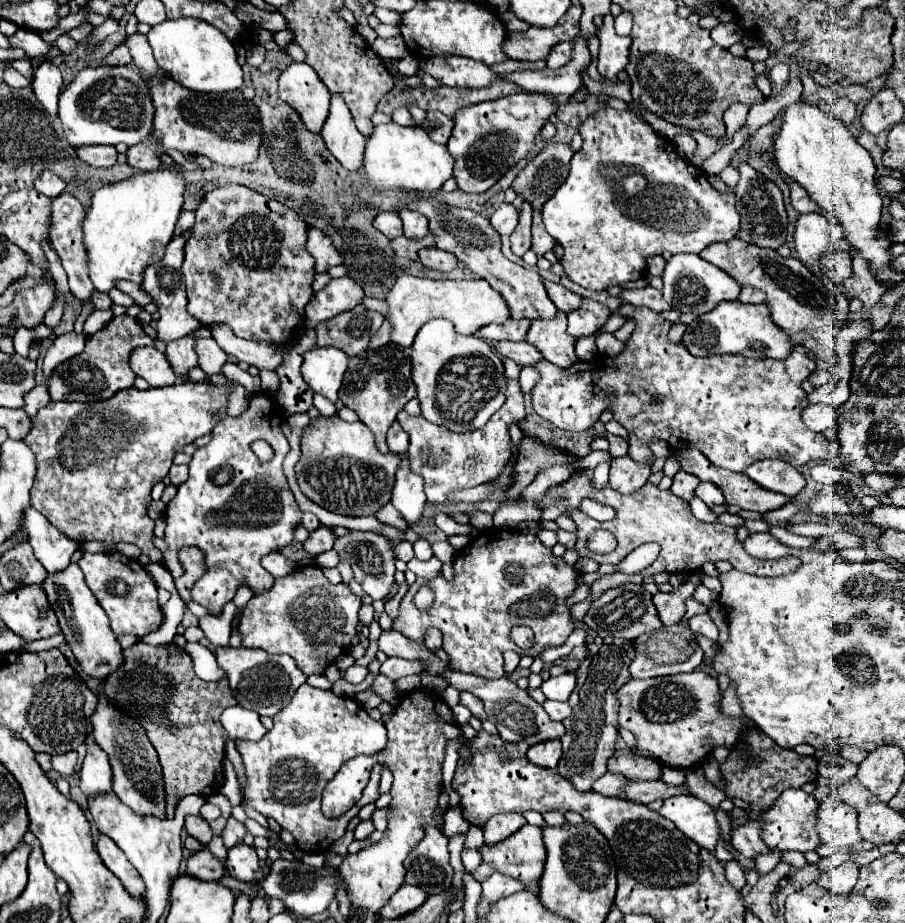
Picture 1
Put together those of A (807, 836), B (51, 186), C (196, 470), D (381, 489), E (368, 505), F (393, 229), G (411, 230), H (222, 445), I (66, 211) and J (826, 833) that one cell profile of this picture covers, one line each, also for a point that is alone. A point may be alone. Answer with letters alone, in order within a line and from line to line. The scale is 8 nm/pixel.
A
B
C H
D E
F
G
I
J

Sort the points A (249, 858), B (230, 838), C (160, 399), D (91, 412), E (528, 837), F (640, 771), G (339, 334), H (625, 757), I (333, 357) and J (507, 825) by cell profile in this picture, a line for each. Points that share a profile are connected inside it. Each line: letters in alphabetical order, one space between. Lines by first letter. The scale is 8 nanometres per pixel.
A
B
C D
E
F H
G
I
J

